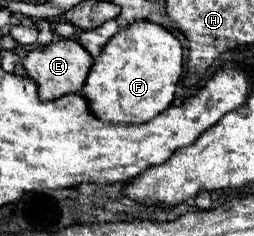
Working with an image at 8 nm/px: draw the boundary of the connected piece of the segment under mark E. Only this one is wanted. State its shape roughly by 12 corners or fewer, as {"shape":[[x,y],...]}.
{"shape":[[73,38],[23,60],[41,100],[81,92],[93,64]]}

